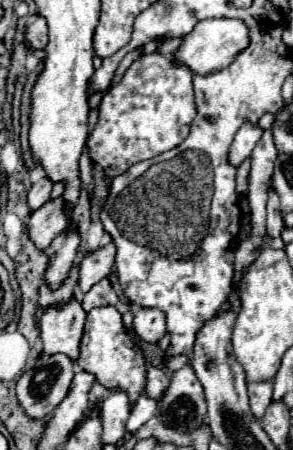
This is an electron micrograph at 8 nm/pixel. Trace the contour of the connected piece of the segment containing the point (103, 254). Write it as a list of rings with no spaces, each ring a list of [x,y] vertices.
[[[114,243],[90,251],[82,263],[80,263],[80,289],[82,293],[88,293],[92,285],[96,285],[100,279],[108,277],[112,267],[114,267],[114,255],[116,255],[116,247]]]

